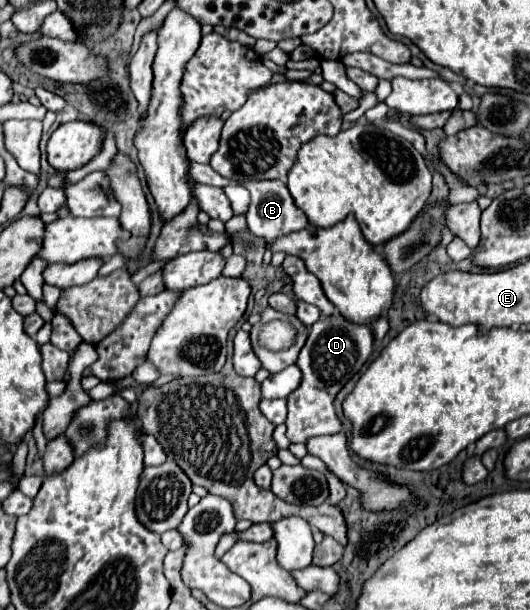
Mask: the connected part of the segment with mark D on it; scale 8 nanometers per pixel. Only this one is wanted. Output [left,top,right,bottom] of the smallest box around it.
[286,315,374,443]

